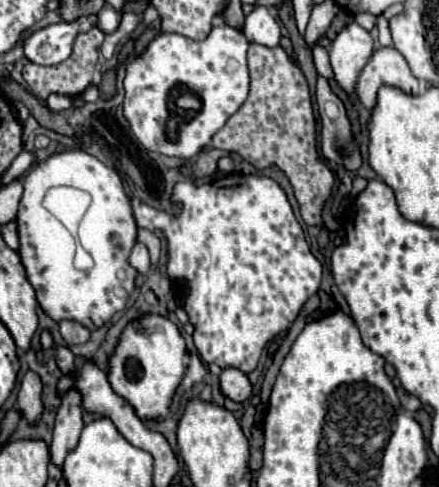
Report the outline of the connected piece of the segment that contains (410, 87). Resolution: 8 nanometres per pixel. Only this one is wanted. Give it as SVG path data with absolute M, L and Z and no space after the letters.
M396 48L376 50L358 78L356 94L368 110L376 106L376 94L380 86L394 86L412 96L418 94L418 80Z

